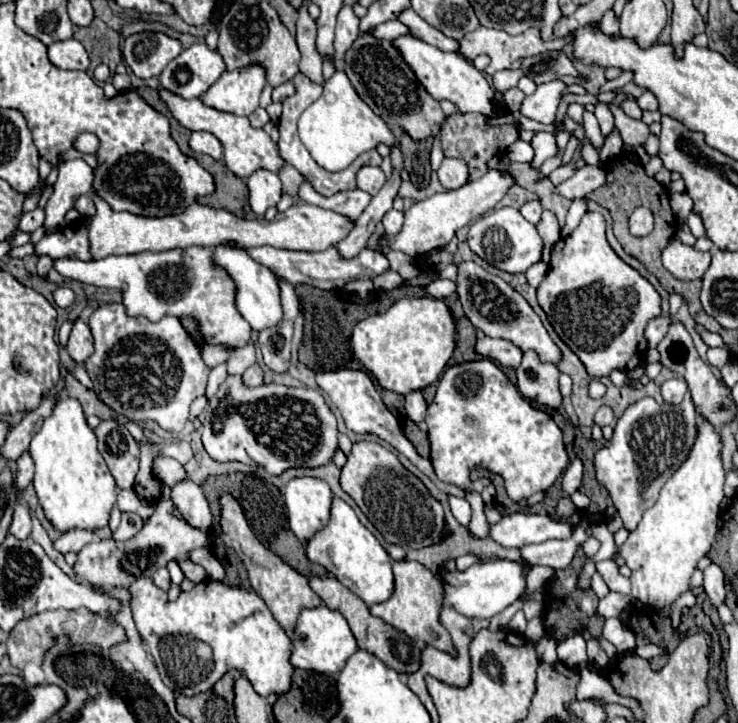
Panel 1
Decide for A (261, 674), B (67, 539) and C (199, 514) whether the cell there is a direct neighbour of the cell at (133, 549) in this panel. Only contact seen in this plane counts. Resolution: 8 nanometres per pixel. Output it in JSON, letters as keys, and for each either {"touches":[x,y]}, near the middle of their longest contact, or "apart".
{"A":{"touches":[138,578]},"B":{"touches":[86,544]},"C":{"touches":[195,526]}}

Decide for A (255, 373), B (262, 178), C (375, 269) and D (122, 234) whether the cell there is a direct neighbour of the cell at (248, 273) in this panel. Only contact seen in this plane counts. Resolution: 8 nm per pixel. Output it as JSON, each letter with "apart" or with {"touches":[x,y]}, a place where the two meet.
{"A":"apart","B":"apart","C":{"touches":[261,263]},"D":{"touches":[239,247]}}

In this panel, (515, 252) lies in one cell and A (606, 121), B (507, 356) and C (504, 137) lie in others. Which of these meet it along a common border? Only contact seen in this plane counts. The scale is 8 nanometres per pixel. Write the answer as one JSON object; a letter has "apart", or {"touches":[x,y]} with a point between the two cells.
{"A":"apart","B":"apart","C":"apart"}

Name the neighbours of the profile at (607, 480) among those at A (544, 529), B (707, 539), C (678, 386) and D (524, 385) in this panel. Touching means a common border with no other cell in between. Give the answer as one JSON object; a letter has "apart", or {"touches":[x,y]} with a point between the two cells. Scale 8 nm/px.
{"A":"apart","B":{"touches":[671,475]},"C":{"touches":[676,403]},"D":"apart"}

